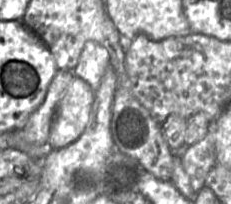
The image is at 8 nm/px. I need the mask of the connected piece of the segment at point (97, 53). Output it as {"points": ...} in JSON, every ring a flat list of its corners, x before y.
{"points":[[87,41,72,73,86,81,96,91,108,68,109,54,106,48,98,42]]}

